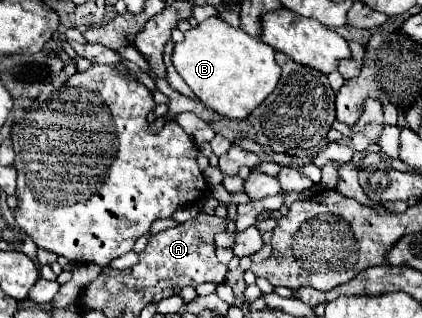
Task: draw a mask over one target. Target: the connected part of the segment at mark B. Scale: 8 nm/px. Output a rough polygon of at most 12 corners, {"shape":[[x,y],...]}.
{"shape":[[221,18],[171,62],[205,106],[245,120],[281,76],[273,46]]}

